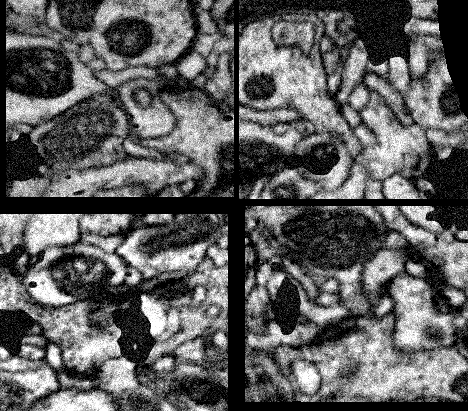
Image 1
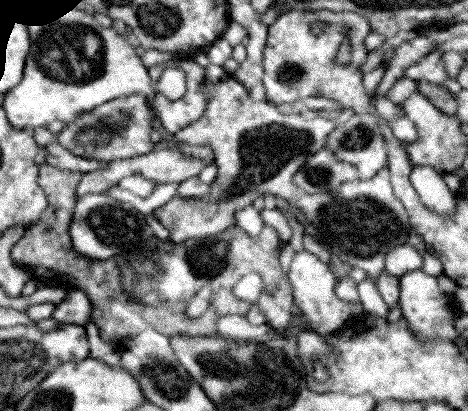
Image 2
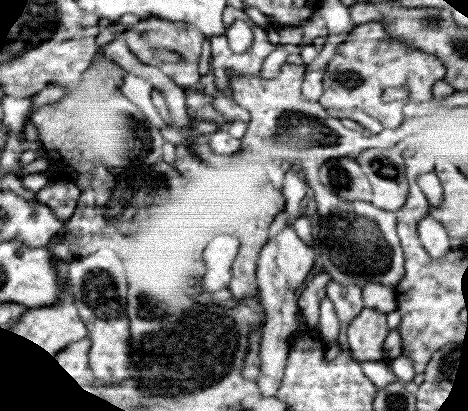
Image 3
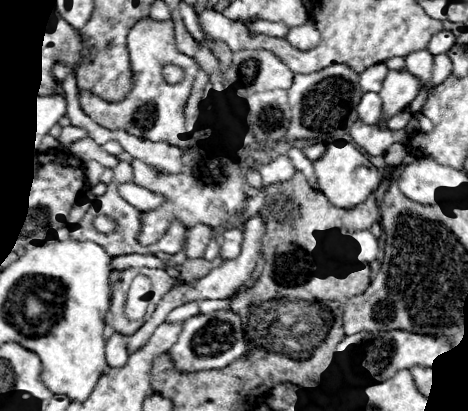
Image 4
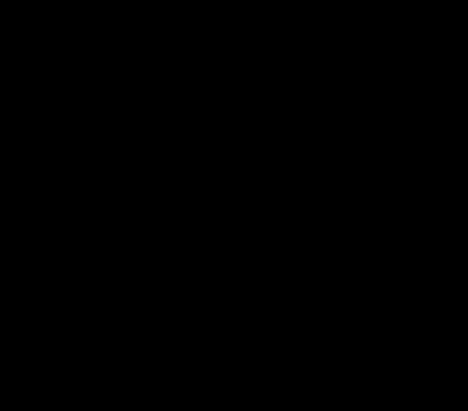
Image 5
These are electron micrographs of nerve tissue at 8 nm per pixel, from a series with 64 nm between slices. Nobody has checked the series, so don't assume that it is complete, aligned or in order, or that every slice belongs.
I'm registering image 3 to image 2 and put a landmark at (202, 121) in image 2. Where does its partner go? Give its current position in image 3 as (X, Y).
(252, 82)

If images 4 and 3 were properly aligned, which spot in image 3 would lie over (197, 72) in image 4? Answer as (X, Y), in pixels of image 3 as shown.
(385, 125)

